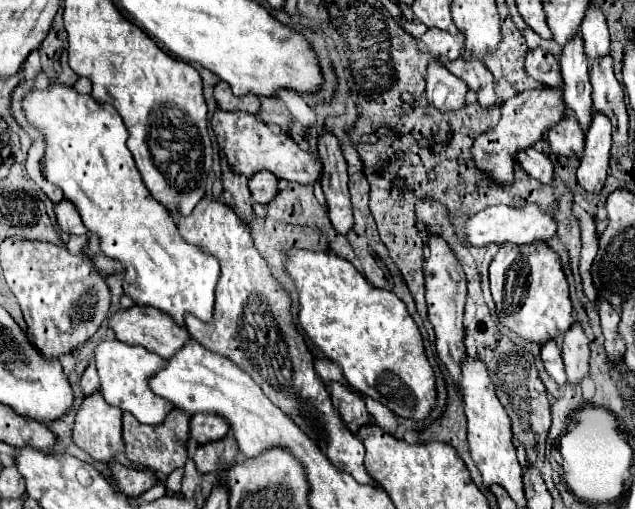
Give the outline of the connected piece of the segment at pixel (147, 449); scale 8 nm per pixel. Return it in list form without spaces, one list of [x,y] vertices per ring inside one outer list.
[[[172,410],[168,414],[168,418],[158,424],[158,426],[146,426],[140,424],[134,416],[130,416],[128,412],[124,412],[122,418],[122,440],[124,440],[124,450],[126,450],[126,458],[142,468],[150,468],[156,470],[160,474],[170,474],[176,468],[182,468],[188,460],[188,438],[190,438],[190,416],[182,414],[182,410]]]

